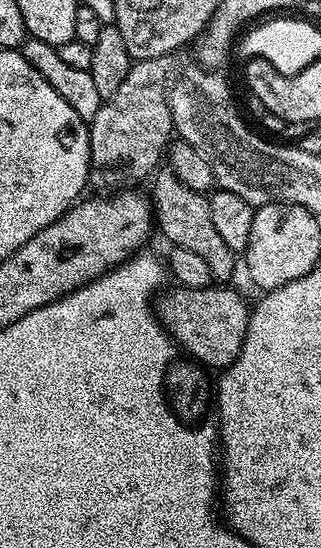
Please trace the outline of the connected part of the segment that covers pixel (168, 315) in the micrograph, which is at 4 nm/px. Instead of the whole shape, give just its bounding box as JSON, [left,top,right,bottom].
[154,284,250,372]

